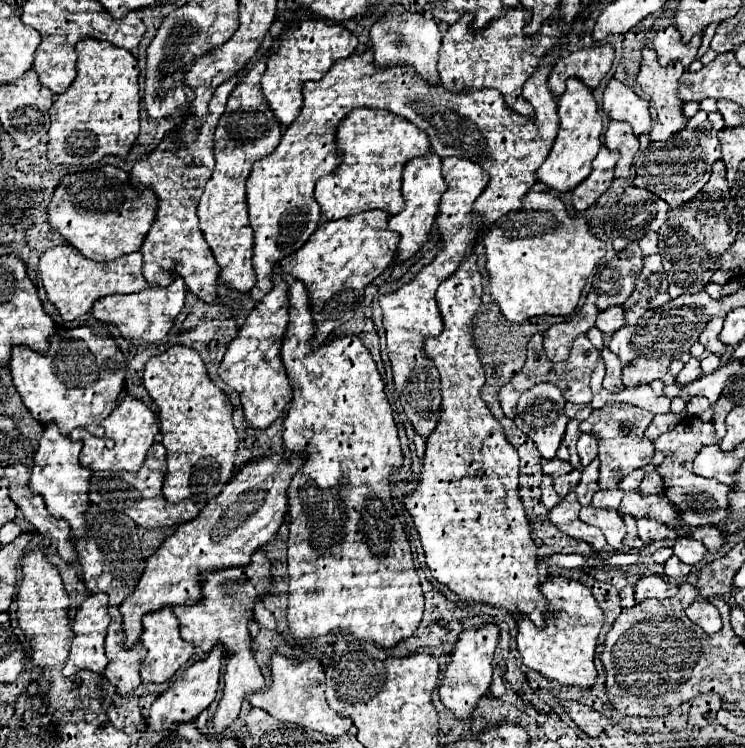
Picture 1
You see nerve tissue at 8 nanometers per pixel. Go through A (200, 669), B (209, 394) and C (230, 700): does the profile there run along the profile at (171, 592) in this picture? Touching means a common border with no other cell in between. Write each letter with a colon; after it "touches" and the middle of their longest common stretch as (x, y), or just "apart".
A: apart
B: touches (220, 490)
C: touches (215, 570)

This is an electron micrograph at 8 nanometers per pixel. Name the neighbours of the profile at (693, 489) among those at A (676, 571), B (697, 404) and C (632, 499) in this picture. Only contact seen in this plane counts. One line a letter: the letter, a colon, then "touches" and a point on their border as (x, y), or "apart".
A: apart
B: touches (692, 417)
C: touches (674, 506)

